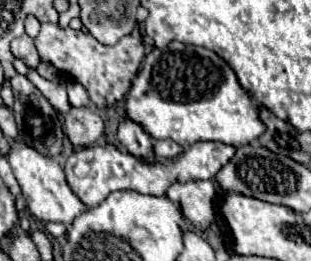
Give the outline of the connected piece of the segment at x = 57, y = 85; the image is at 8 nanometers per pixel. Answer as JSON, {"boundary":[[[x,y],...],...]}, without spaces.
{"boundary":[[[29,69],[27,77],[29,77],[29,81],[49,99],[49,103],[51,103],[57,111],[65,113],[65,111],[69,109],[67,87],[65,87],[63,81],[47,81],[47,79],[43,79],[35,69]]]}

